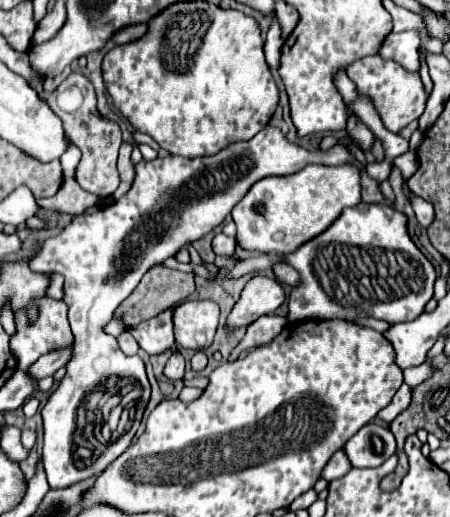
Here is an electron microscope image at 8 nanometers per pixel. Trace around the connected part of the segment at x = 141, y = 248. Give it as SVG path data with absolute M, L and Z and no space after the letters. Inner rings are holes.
M268 124L268 128L264 128L264 130L260 130L260 132L258 132L258 134L256 134L256 136L252 138L252 140L248 140L248 142L236 142L236 144L230 144L230 146L226 146L224 150L220 150L218 154L212 154L212 156L198 156L198 158L180 158L180 156L172 156L172 154L168 154L166 158L156 158L156 160L150 160L150 162L146 162L146 160L142 160L140 164L136 164L136 178L134 178L134 182L132 182L132 188L130 188L130 190L128 190L128 192L126 192L126 194L124 194L124 196L122 196L120 200L116 200L116 202L112 202L112 204L108 204L108 206L92 206L92 208L88 208L88 210L86 210L86 212L82 212L80 216L74 216L74 220L72 220L72 222L70 222L70 224L68 224L68 226L66 226L66 228L64 228L64 230L62 230L60 234L56 234L56 236L54 236L54 240L46 240L46 242L44 242L44 246L42 246L42 252L38 254L38 258L34 258L34 260L32 260L32 270L36 270L36 272L58 272L58 274L62 274L62 276L64 276L64 280L66 280L66 282L64 282L64 302L66 302L66 306L68 306L68 320L70 320L70 326L72 326L72 334L76 336L76 356L74 356L74 358L72 358L72 360L68 362L68 366L66 366L66 374L64 374L64 378L62 378L62 382L60 382L60 386L58 386L58 388L56 388L56 392L54 392L54 394L52 394L52 396L48 398L48 404L46 404L46 406L42 408L42 418L44 418L44 450L42 450L42 458L44 458L44 468L46 468L46 474L48 474L48 484L50 484L50 488L52 488L52 490L54 490L54 488L66 488L66 486L72 486L72 484L76 484L76 482L82 482L82 480L86 480L86 478L90 478L90 476L94 476L96 472L102 472L102 470L104 470L104 468L106 468L108 464L112 464L112 462L114 462L114 460L116 460L116 458L118 458L118 456L120 456L120 454L122 454L122 452L124 452L124 450L126 450L126 448L128 448L128 446L132 444L132 438L134 438L134 434L136 434L136 430L138 430L138 424L140 424L140 420L142 420L142 412L144 412L144 408L146 408L146 404L148 404L148 398L150 398L150 384L148 384L148 378L146 378L146 370L144 370L144 362L140 360L140 356L126 356L126 354L124 354L124 352L122 352L122 350L118 348L118 342L116 342L116 338L112 338L112 336L108 336L108 334L104 334L104 324L108 324L108 320L112 320L112 316L114 316L114 310L116 310L116 308L118 308L118 306L120 306L120 304L122 304L122 302L124 302L124 300L126 300L126 298L128 298L128 296L132 294L132 290L134 290L134 288L138 286L138 282L142 280L142 276L144 276L144 274L146 274L146 272L148 272L148 270L150 270L152 266L156 266L156 264L162 264L162 262L164 262L166 258L174 258L174 256L176 256L176 254L178 254L178 252L180 252L180 250L182 250L182 248L184 248L186 244L192 244L192 242L196 242L196 240L200 240L200 238L202 238L204 234L208 234L210 230L214 230L214 228L216 228L216 226L218 226L218 224L220 224L220 222L222 222L222 220L224 220L224 218L226 218L226 216L228 216L228 214L232 212L232 208L234 208L234 206L236 206L236 204L238 204L238 202L242 200L242 196L244 196L244 194L248 192L248 188L250 188L252 184L256 184L258 180L262 180L262 178L266 178L266 176L288 176L288 174L294 174L294 172L298 172L298 170L302 170L302 168L304 168L306 164L324 164L324 166L338 166L338 164L344 164L344 162L348 162L348 160L352 160L352 158L350 158L350 152L348 152L348 150L346 150L344 146L340 146L340 144L336 144L336 146L334 146L334 148L330 148L328 152L322 152L322 150L314 150L314 152L308 152L308 150L304 150L304 148L300 148L300 146L296 146L296 144L292 144L292 142L288 142L288 140L284 138L284 134L282 134L282 132L280 132L280 130L276 128L276 126L270 126L270 124ZM210 174L214 176L214 180L212 180L212 184L210 184L210 180L208 180L208 182L204 182L204 180L202 180L202 178L210 178ZM192 180L194 180L194 182L198 182L198 186L200 186L200 184L208 184L208 190L204 190L204 188L200 186L200 194L204 192L202 196L182 196L182 194L186 192L186 190L182 190L182 188L184 188L186 184L190 184ZM110 376L126 376L126 378L134 378L134 380L136 380L136 382L138 382L138 384L142 386L142 398L140 398L140 402L138 402L138 406L136 406L136 418L134 418L134 422L132 422L132 428L130 428L128 432L124 432L124 434L122 434L120 438L116 438L114 442L110 442L110 444L106 446L106 450L104 450L104 452L102 452L102 454L100 454L98 458L90 458L90 460L88 460L88 458L76 458L76 456L74 456L74 432L76 432L76 416L78 416L78 408L80 408L80 404L82 404L82 400L84 400L84 396L86 396L88 392L92 392L92 390L94 390L94 388L96 388L96 386L98 386L98 384L100 384L102 380L106 380L106 378L110 378Z

